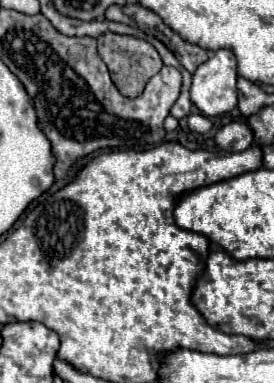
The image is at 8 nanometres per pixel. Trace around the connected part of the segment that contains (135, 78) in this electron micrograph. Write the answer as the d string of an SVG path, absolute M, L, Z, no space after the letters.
M106 32L98 38L98 54L100 58L106 62L112 82L116 84L116 88L120 90L120 94L124 94L126 98L136 98L142 94L146 82L160 72L162 68L162 60L156 52L156 48L140 38L132 38L132 36L120 36L114 32Z

